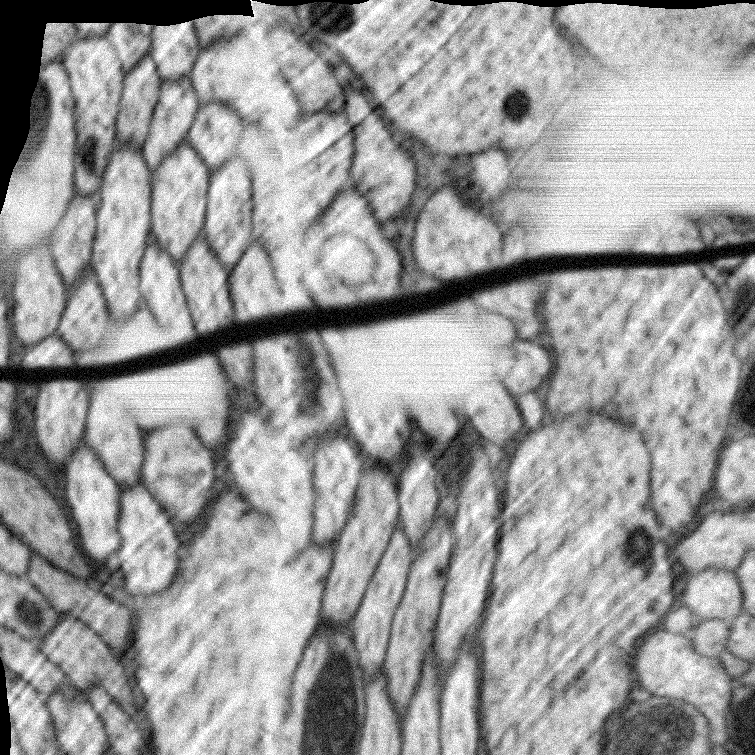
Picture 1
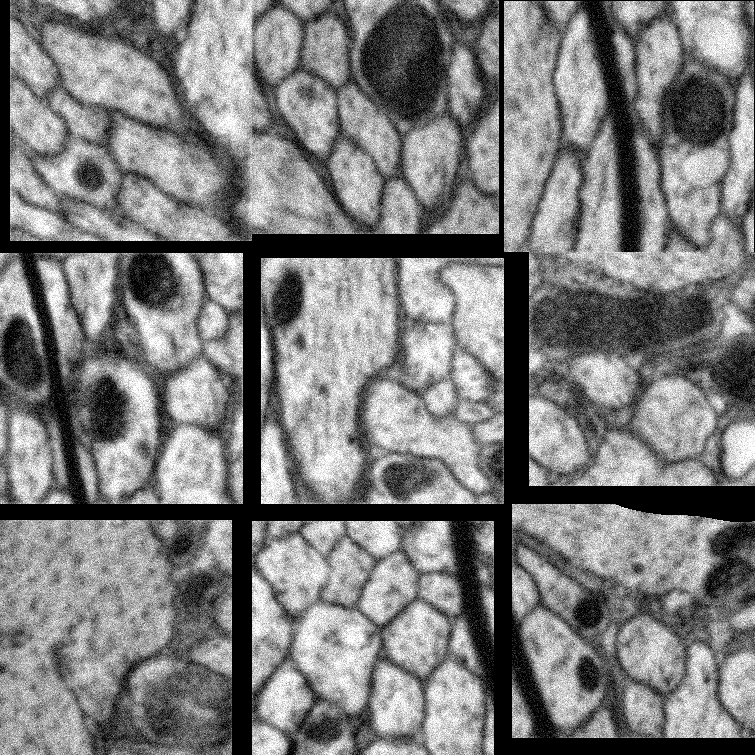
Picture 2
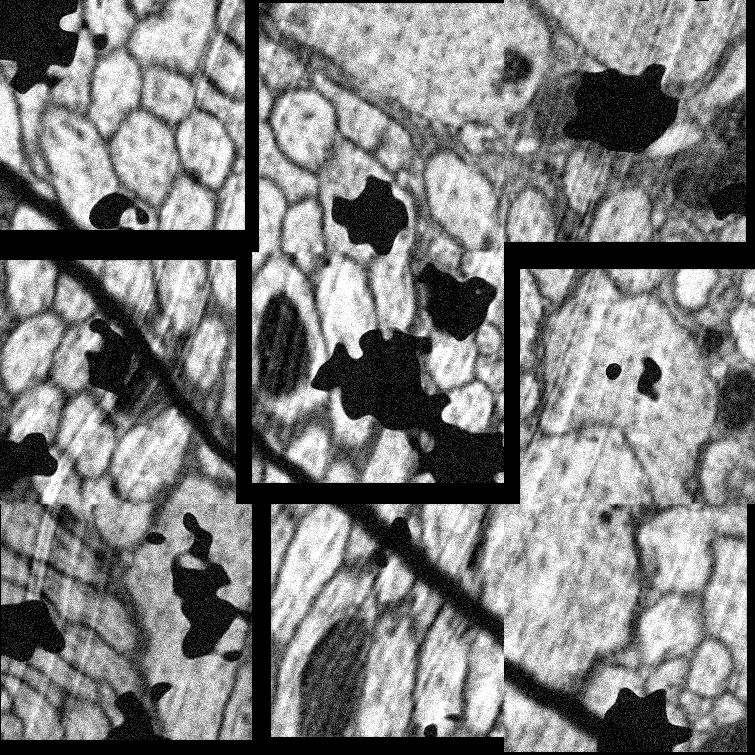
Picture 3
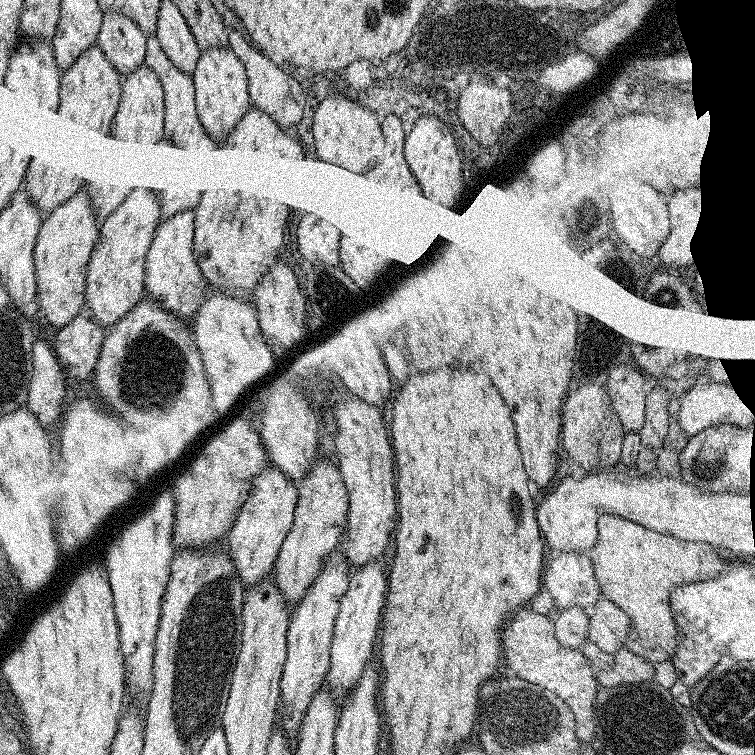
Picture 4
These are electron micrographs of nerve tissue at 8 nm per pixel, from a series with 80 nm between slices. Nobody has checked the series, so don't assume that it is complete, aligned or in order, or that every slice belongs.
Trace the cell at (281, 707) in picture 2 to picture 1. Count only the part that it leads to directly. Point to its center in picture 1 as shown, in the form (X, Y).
(72, 244)

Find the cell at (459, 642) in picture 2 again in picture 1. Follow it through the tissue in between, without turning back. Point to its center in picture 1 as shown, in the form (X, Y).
(229, 224)

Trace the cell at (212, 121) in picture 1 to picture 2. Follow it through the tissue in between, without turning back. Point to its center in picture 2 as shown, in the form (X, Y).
(445, 592)

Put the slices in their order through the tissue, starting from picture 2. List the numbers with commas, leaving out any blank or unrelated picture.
2, 3, 4, 1

